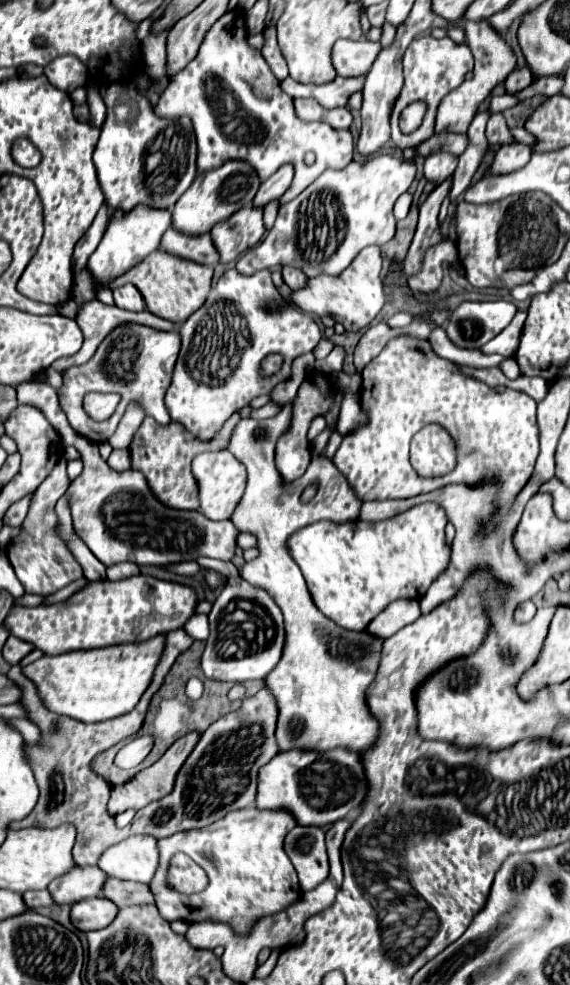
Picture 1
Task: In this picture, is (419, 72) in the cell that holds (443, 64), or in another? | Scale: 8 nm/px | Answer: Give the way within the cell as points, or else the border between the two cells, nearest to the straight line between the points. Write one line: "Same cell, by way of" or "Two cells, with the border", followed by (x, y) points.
Same cell, by way of (444, 65)

